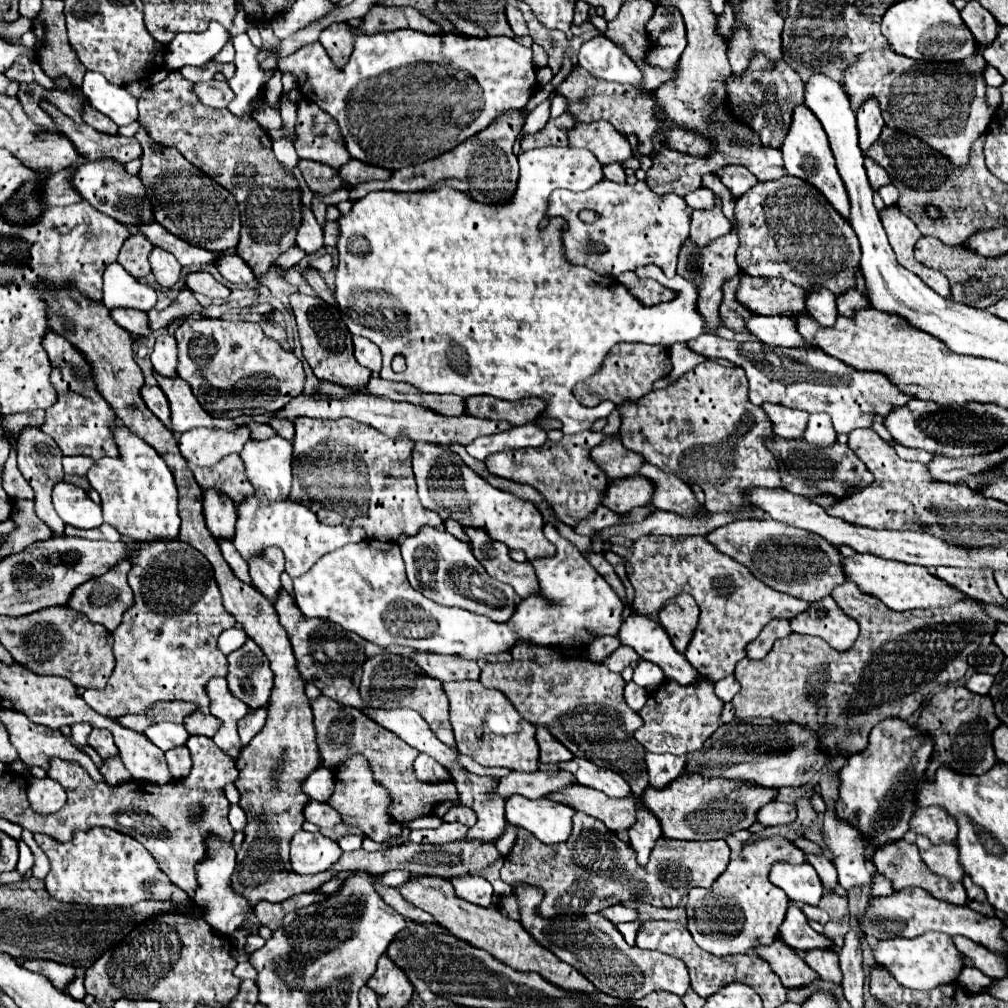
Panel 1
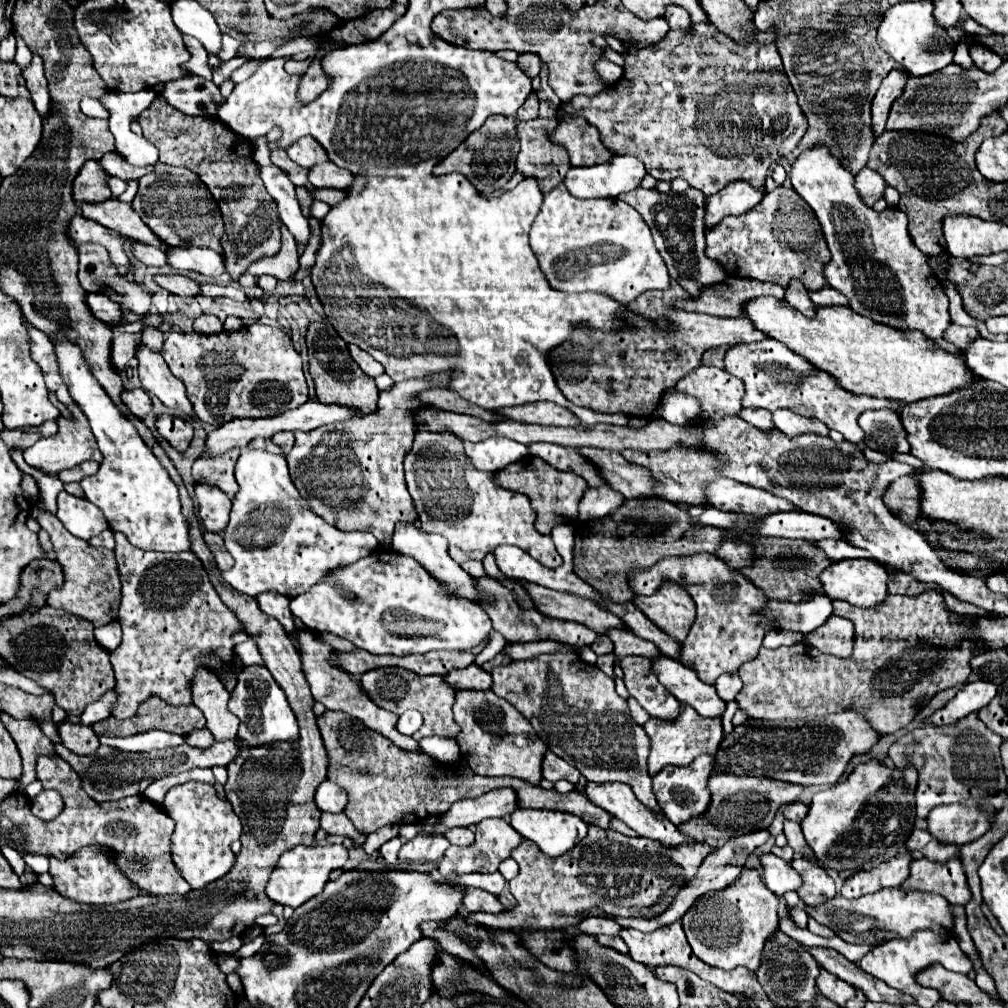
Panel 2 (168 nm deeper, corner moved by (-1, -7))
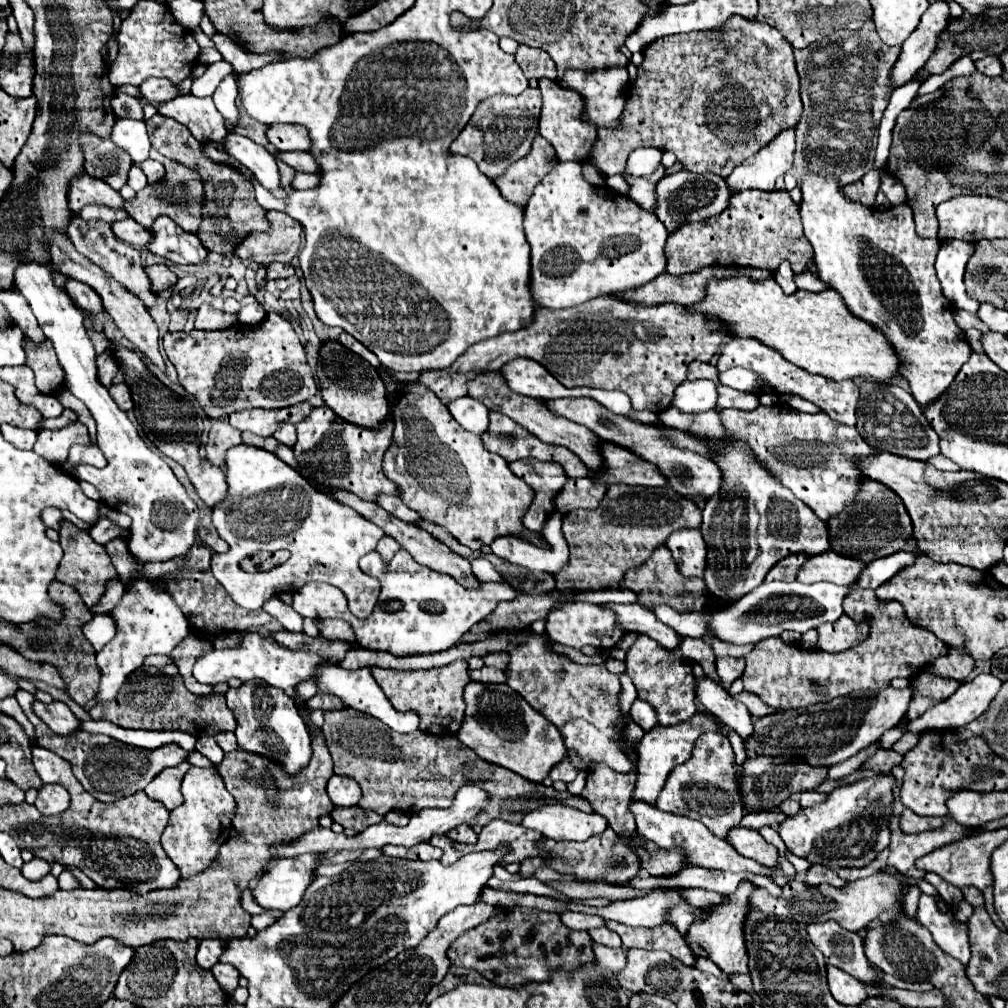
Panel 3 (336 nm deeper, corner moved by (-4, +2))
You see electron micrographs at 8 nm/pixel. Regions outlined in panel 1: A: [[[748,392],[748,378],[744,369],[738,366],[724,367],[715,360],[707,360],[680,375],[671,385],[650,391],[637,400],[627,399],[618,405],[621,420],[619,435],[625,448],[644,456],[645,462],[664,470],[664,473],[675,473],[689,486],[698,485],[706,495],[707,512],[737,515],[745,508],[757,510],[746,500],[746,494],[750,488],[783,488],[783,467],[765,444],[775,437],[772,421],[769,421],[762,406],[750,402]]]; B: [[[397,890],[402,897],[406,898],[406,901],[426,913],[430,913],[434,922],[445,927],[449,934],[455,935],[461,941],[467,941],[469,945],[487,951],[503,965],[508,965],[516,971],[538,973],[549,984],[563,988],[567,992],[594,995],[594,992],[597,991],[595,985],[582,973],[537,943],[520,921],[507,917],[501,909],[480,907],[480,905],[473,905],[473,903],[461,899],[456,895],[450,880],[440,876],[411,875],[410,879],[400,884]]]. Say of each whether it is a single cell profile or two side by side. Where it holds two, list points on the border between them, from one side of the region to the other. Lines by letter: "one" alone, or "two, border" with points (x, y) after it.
A: one
B: one

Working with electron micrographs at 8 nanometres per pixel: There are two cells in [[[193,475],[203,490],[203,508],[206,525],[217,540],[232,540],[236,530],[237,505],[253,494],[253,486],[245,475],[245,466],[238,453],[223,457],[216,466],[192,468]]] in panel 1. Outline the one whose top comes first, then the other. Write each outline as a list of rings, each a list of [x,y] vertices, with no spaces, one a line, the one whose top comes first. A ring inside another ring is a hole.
[[[238,453],[223,457],[216,466],[192,468],[193,475],[202,490],[216,489],[240,505],[253,494],[253,486],[245,475],[245,466]]]
[[[216,489],[203,490],[206,525],[217,540],[232,540],[236,530],[237,505]]]

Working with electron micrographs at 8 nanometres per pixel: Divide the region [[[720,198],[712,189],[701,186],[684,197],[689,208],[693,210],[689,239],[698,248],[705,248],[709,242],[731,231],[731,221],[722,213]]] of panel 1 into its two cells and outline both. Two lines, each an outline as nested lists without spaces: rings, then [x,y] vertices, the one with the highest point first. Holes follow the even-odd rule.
[[[697,187],[685,195],[687,205],[692,210],[713,211],[717,194],[708,187]]]
[[[716,196],[713,211],[693,210],[689,239],[698,246],[705,248],[709,242],[727,235],[731,231],[731,221],[722,213],[721,197]]]

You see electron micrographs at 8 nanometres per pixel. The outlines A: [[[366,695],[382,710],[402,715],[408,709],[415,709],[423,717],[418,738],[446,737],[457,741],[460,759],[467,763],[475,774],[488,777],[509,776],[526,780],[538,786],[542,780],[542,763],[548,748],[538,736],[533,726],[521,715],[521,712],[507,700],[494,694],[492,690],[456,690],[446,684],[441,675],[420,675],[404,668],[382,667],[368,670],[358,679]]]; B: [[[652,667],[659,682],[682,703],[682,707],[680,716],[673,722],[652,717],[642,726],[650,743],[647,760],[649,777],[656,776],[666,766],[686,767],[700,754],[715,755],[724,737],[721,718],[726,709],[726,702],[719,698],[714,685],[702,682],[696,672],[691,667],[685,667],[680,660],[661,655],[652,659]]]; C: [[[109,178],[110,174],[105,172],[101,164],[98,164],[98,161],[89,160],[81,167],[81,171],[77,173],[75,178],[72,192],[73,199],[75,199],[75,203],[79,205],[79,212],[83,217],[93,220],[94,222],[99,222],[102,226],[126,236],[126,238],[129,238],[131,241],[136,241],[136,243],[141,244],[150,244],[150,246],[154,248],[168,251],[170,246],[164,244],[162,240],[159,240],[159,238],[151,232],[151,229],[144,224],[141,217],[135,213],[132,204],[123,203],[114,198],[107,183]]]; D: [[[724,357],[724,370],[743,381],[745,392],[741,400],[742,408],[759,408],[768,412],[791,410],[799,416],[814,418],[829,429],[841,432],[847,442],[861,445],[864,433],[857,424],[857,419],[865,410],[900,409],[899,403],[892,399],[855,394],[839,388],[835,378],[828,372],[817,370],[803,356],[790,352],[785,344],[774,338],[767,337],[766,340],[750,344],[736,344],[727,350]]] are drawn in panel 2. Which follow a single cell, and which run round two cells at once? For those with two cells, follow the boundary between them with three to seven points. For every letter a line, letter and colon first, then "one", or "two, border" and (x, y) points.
A: two, border (456, 690), (451, 712), (454, 721), (459, 727), (459, 731), (453, 738)
B: two, border (682, 705), (686, 704), (692, 707), (704, 717), (718, 717), (720, 719)
C: two, border (114, 198), (100, 202), (83, 202), (79, 205)
D: one

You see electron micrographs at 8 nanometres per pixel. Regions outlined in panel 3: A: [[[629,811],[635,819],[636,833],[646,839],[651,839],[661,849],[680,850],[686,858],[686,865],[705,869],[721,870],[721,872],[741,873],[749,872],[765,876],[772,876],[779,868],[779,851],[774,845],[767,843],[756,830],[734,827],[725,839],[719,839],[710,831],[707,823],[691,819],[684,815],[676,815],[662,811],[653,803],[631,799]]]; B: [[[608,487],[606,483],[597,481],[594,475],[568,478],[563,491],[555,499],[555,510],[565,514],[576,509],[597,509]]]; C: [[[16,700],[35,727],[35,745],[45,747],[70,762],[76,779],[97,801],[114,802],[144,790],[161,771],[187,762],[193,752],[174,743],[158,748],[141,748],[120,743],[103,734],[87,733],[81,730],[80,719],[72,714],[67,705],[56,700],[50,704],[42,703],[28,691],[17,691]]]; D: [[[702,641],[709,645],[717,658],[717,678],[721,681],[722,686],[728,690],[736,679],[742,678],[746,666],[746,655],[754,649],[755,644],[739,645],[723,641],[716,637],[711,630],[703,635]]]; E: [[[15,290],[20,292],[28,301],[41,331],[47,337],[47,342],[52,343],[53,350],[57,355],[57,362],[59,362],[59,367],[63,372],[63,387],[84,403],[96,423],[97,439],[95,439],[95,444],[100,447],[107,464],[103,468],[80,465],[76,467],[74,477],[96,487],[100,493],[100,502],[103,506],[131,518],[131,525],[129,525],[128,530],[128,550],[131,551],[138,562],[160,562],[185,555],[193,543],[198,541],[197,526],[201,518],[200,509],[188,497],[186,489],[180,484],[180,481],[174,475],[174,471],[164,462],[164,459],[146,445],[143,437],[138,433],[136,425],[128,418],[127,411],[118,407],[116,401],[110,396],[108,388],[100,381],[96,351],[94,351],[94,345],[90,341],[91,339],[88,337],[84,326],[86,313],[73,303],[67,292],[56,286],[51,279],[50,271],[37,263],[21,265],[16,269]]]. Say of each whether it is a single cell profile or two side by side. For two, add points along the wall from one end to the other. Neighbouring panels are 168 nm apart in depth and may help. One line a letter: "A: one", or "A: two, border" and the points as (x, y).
A: two, border (724, 840), (744, 856), (748, 856), (760, 865), (775, 869)
B: one
C: two, border (35, 700), (32, 703), (33, 711), (54, 732), (69, 734), (80, 730)
D: two, border (717, 658), (728, 656), (744, 658)
E: one

